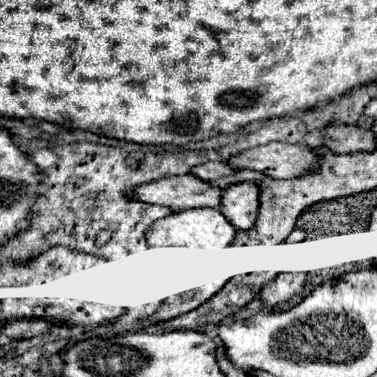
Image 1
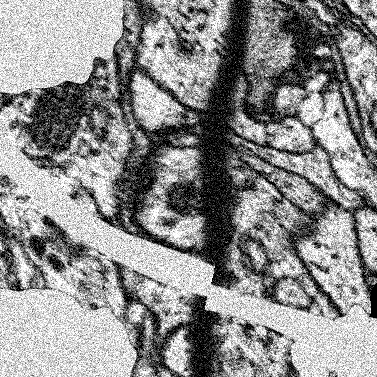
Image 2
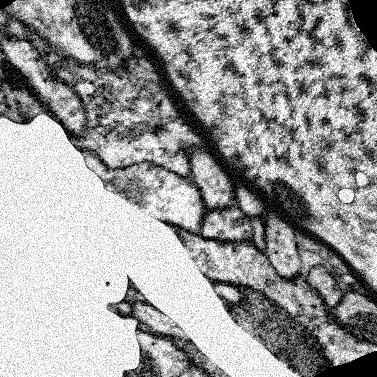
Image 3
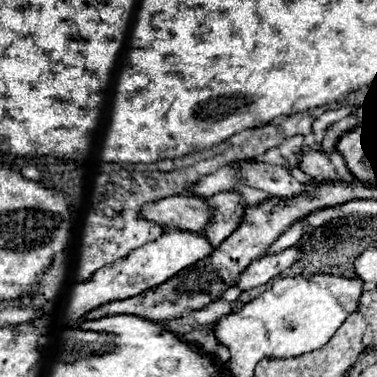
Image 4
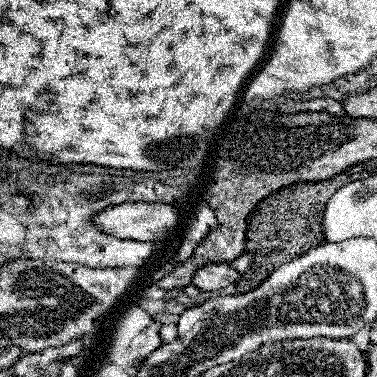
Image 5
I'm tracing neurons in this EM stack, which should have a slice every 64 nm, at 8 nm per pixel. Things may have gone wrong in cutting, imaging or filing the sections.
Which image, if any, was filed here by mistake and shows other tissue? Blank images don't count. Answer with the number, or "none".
2

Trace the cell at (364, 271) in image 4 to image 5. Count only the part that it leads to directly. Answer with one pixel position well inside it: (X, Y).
(366, 207)

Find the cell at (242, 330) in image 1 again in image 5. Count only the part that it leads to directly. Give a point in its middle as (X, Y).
(337, 288)

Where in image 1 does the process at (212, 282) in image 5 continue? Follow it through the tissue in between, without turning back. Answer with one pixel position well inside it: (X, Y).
(284, 287)

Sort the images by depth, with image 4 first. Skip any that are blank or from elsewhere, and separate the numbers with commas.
4, 3, 1, 5

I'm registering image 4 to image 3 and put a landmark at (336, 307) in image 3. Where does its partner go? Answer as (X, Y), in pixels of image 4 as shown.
(342, 161)

